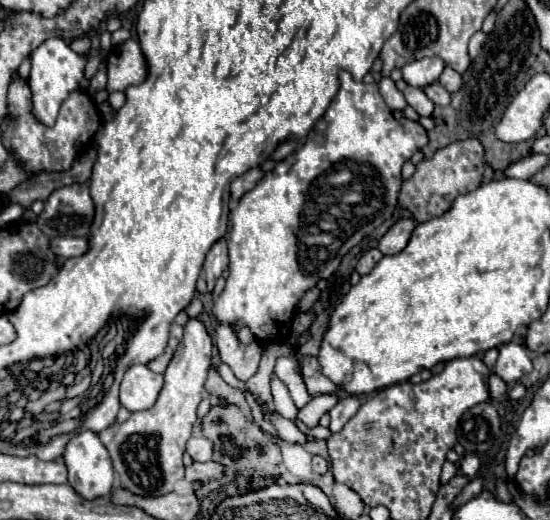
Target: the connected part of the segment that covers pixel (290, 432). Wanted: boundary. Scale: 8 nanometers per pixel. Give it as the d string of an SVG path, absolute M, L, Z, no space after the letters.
M274 414L272 418L266 418L268 422L274 424L274 428L278 430L278 436L286 442L292 444L304 444L306 442L306 434L298 430L298 426L294 426L290 420L284 420L280 414Z

